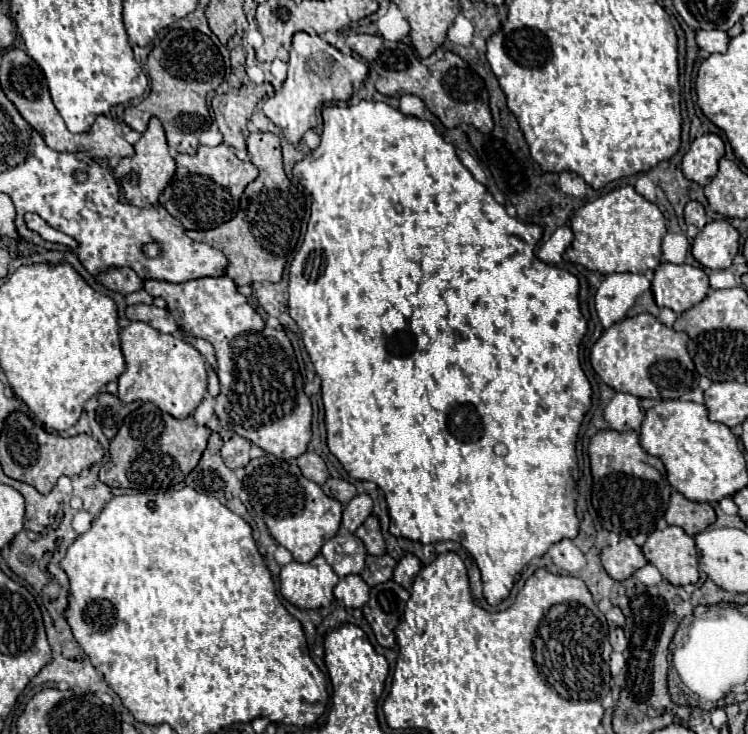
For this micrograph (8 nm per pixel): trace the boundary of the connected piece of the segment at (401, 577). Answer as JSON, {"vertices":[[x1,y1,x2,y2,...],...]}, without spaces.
{"vertices":[[407,554,399,560,397,568,395,568,395,574,393,574,393,580,401,586,405,586,405,590,411,590,413,586,413,578,417,576,417,572,421,570,421,560,415,556,415,554]]}

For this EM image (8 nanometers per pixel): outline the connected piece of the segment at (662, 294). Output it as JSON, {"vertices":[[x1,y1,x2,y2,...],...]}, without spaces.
{"vertices":[[661,262,655,268,651,290,659,308,667,306,675,314,683,314,707,296,709,278,703,272,703,268,695,268,691,264,677,266]]}

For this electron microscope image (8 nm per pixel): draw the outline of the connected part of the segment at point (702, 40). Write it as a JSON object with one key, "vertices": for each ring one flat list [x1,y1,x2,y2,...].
{"vertices":[[697,30,697,44,701,50,709,54,725,52,729,44,729,36,723,30]]}

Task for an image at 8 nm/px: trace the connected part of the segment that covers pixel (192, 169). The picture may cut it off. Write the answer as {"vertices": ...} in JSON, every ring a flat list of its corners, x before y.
{"vertices":[[220,144,215,147,201,145,197,154,177,154,177,172,163,190,165,210,177,218,185,230,211,230,231,220,239,210,239,198,247,184,257,178,257,168,235,156,233,148]]}

